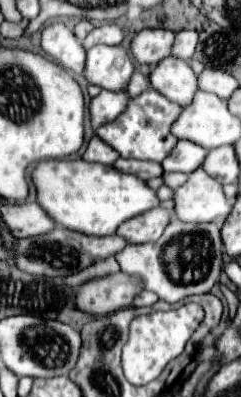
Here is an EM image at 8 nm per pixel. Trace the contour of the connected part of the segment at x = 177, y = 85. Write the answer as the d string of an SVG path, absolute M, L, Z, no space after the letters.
M179 57L163 59L163 63L159 63L159 67L151 71L149 79L153 89L157 89L159 93L167 95L167 99L183 107L193 103L193 97L199 91L197 73L191 69L187 61Z

